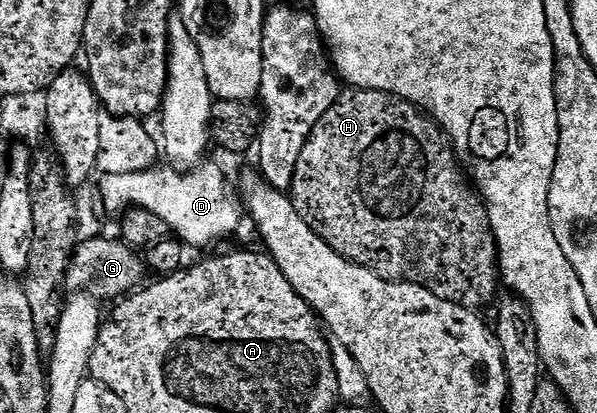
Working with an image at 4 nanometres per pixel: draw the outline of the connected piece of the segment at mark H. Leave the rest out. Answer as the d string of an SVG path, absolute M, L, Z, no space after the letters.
M356 87L343 90L332 105L332 109L328 109L328 113L324 113L324 117L320 117L320 121L312 129L304 153L296 165L294 184L290 187L289 194L293 198L294 208L298 210L300 217L304 217L304 221L308 221L311 229L348 261L367 267L381 279L387 279L389 283L415 283L436 293L436 297L444 301L458 303L461 307L482 309L478 307L488 306L493 301L498 287L500 288L500 271L496 266L498 245L494 241L490 218L482 196L472 186L471 180L462 179L462 175L464 176L464 171L449 135L441 130L422 108L409 103L406 99L401 99L398 95L391 95L389 91L373 91Z

